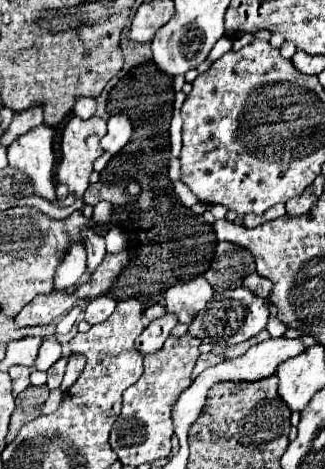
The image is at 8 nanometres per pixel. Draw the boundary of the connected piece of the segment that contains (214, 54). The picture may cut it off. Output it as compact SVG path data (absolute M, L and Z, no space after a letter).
M221 37L221 39L215 43L215 47L213 47L213 51L211 51L209 59L207 59L205 63L201 63L201 67L197 67L197 71L199 71L199 73L203 73L205 69L209 69L209 65L211 65L213 61L217 61L223 53L227 53L231 47L233 47L233 39L229 39L229 37Z

